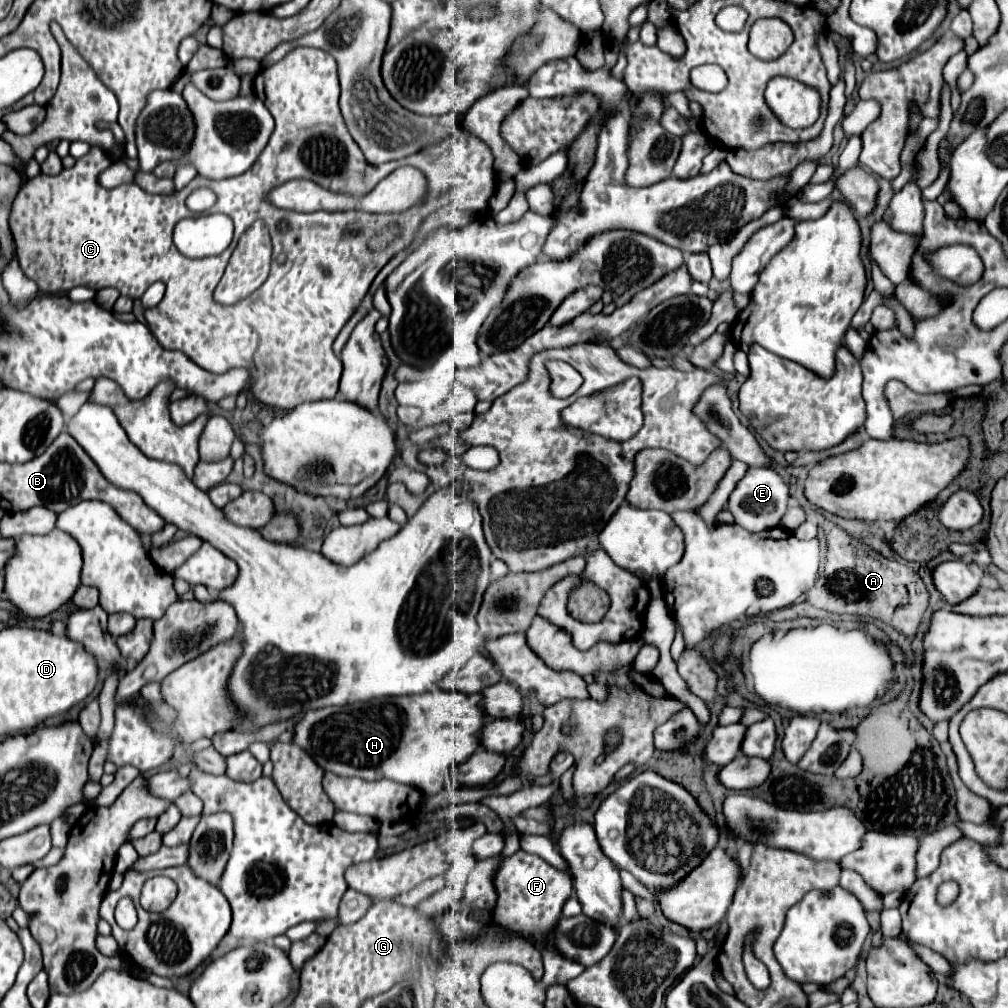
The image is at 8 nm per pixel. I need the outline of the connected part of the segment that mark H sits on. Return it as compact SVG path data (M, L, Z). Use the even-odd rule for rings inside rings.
M434 689L418 695L404 697L380 697L364 703L352 703L344 707L324 707L306 711L294 727L292 743L300 745L324 771L338 777L360 777L366 781L390 779L410 785L424 795L440 793L450 781L450 767L466 761L478 747L478 733L486 721L482 711L480 693L466 695L456 691Z

